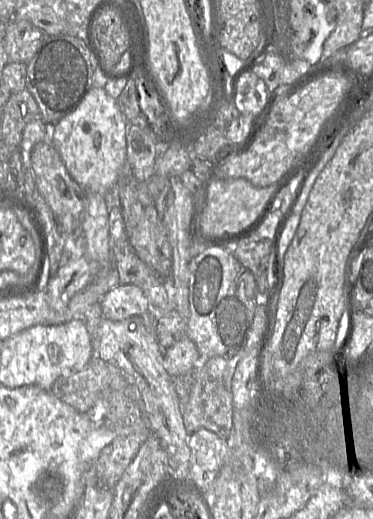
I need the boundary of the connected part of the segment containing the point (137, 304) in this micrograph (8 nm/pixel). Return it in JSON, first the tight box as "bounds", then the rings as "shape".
{"bounds":[100,284,149,321],"shape":[[[118,284],[104,295],[100,303],[103,317],[111,321],[141,316],[149,310],[146,296],[134,285]]]}

